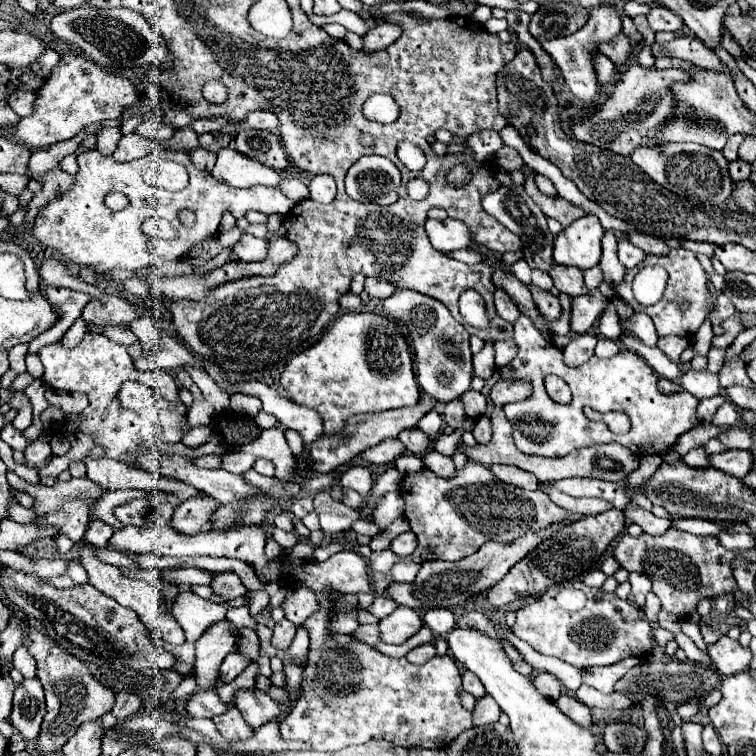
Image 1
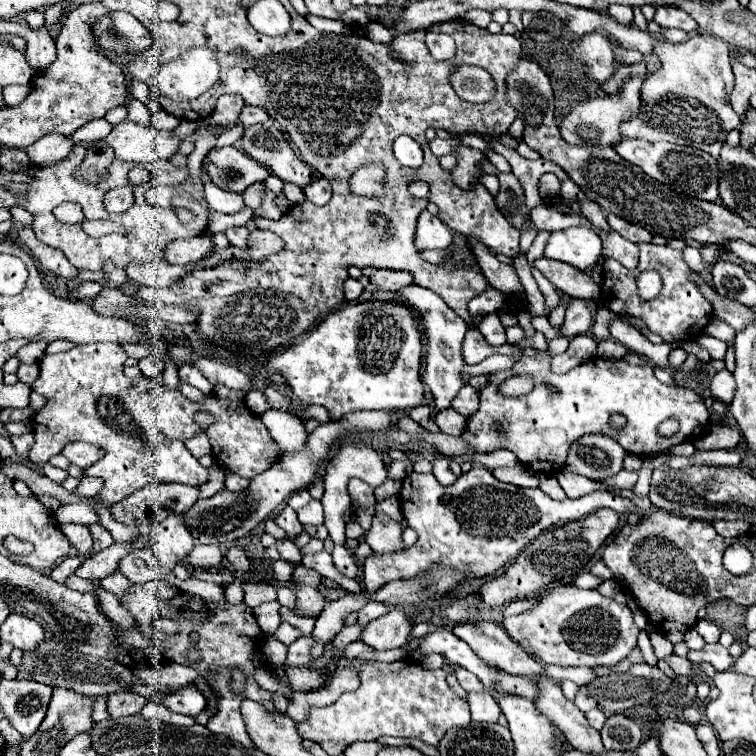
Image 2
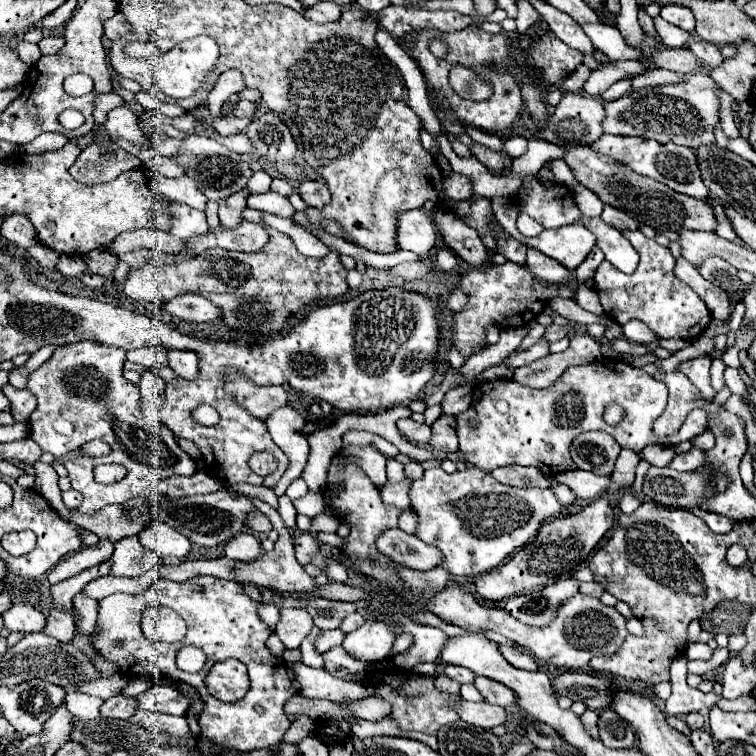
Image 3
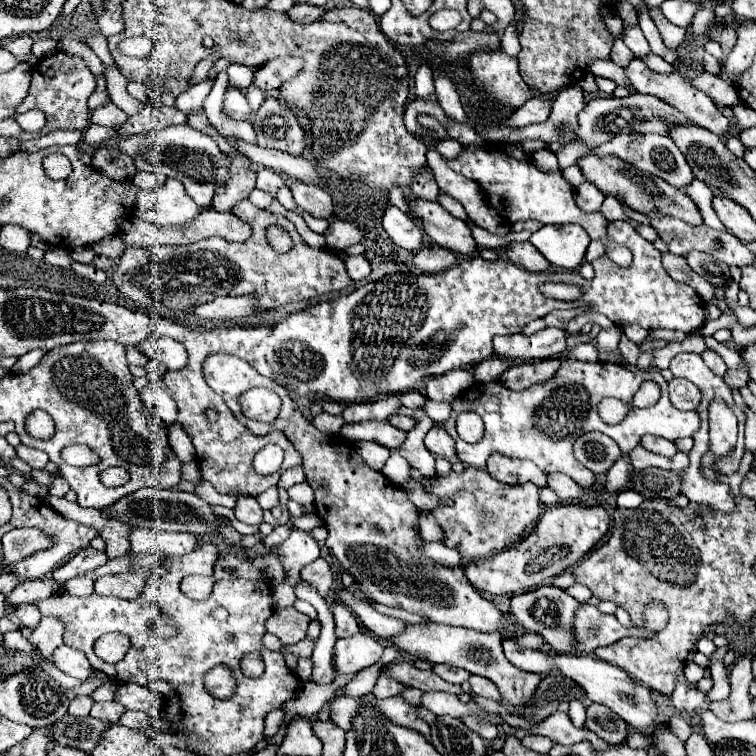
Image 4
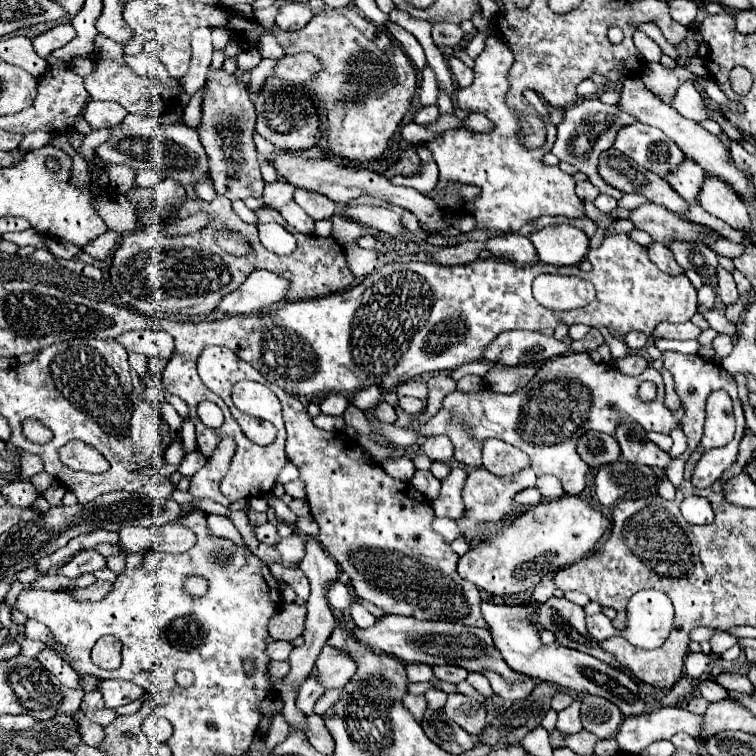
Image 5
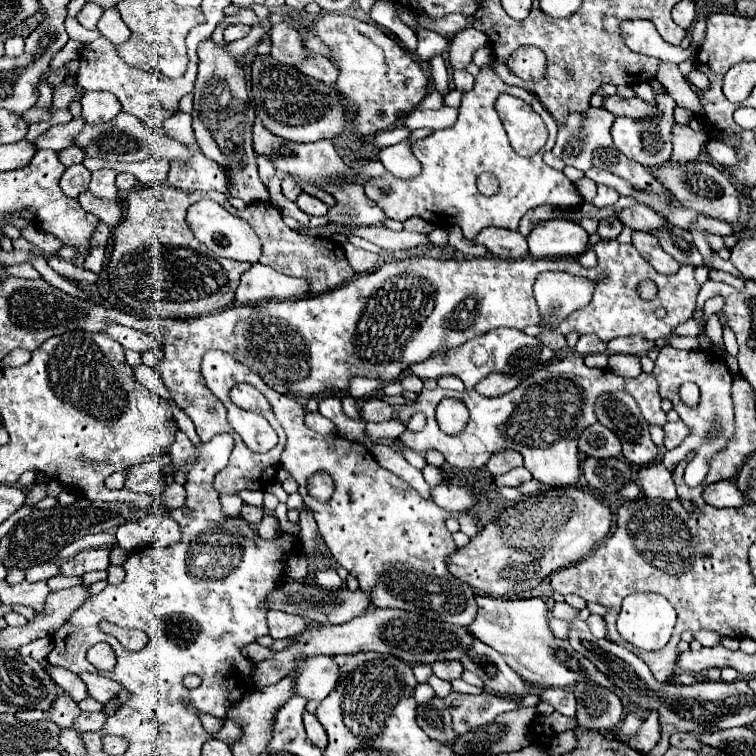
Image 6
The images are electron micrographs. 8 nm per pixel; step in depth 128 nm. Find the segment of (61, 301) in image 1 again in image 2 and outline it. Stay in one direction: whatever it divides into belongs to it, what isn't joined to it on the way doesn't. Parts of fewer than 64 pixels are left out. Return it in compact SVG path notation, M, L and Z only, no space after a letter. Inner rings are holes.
M82 282L76 292L74 292L74 298L76 300L90 300L94 296L98 296L98 292L102 290L104 286L100 282ZM32 342L32 344L26 344L24 348L20 348L20 352L16 354L16 358L22 362L22 364L34 364L42 358L44 350L46 350L48 344L44 342Z

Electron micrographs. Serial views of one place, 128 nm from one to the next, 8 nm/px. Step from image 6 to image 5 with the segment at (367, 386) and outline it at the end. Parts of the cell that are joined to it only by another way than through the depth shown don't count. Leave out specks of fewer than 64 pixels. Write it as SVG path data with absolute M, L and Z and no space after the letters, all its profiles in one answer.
M372 385L370 388L362 388L362 390L358 390L356 394L354 394L354 398L352 398L352 404L356 406L356 408L360 408L360 410L372 410L374 409L380 402L383 401L384 394L381 389Z

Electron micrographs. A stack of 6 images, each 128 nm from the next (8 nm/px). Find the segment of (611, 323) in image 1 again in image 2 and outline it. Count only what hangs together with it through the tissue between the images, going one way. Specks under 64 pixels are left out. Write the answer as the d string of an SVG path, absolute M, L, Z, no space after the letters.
M600 308L600 310L598 310L596 320L594 320L592 328L590 328L590 332L592 332L592 336L594 336L596 340L606 340L606 338L610 338L608 322L610 322L614 316L616 316L616 314L614 314L614 312L610 312L608 308Z

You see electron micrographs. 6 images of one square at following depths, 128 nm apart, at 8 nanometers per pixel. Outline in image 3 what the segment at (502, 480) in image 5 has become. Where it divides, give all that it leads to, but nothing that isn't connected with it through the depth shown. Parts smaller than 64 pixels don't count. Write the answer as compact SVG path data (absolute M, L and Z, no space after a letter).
M468 466L466 470L456 470L452 474L446 474L442 468L426 470L420 480L412 482L410 490L412 508L416 510L420 518L418 534L420 540L440 548L440 552L446 558L446 564L442 564L452 576L464 576L468 580L476 578L478 574L490 572L498 568L508 556L512 556L516 550L532 542L532 538L538 534L540 526L546 520L552 520L560 516L564 510L568 510L568 504L560 504L552 490L532 490L532 488L514 488L500 484L494 480L488 472L482 472L476 466Z

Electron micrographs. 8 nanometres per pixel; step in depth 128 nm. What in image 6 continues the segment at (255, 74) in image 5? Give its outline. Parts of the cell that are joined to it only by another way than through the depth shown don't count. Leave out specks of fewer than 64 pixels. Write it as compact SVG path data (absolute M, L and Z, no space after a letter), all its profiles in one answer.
M274 24L270 28L270 40L272 40L272 56L280 62L292 62L298 64L306 58L304 44L300 40L300 34L288 26L288 24Z

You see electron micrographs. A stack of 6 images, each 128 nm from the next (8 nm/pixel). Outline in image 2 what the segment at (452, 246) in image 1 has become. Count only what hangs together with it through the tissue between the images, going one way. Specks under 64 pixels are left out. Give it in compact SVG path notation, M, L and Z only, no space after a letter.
M424 210L416 220L414 246L418 250L440 250L452 244L452 230L428 210Z

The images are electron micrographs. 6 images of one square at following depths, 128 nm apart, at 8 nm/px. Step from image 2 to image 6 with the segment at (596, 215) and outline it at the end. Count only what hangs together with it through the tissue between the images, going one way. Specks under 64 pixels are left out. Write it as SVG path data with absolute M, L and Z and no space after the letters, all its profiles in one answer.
M582 176L582 178L576 182L576 188L578 188L582 200L586 200L586 202L590 202L590 200L596 196L596 182L592 182L592 180L586 178L586 176Z

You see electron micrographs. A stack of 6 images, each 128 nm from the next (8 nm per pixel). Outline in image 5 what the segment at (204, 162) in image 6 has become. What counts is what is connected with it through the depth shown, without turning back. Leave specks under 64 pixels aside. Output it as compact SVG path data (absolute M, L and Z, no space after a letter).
M206 178L206 180L202 180L202 182L196 182L196 184L194 184L194 190L196 190L196 196L202 198L202 200L212 200L212 198L216 196L214 184L212 184L210 178Z

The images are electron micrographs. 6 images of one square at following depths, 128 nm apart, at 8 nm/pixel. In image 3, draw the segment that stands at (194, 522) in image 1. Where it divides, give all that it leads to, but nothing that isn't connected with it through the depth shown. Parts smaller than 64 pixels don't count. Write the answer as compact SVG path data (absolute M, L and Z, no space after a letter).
M150 524L140 534L138 540L144 548L154 550L160 558L164 556L178 556L184 558L190 552L190 540L182 534L178 534L174 528L168 528L166 524Z

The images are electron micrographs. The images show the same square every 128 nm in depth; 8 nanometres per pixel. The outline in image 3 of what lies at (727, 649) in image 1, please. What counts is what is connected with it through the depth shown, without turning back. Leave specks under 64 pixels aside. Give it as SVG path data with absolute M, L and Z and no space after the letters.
M690 644L684 652L684 656L688 660L710 660L712 656L712 650L706 646L706 644Z

